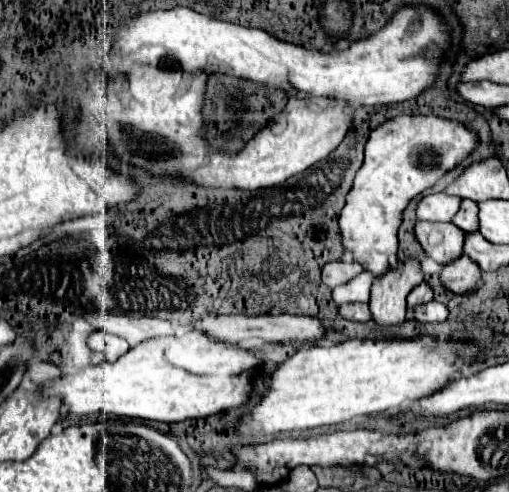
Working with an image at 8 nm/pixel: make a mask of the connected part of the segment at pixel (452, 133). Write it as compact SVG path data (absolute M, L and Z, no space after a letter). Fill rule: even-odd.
M397 116L377 126L365 144L363 166L355 176L353 188L347 194L347 204L339 216L341 242L343 248L353 256L353 260L359 262L373 276L383 276L391 268L389 258L397 256L397 246L399 246L397 228L401 224L403 210L409 204L409 200L421 194L423 190L431 188L447 170L451 170L467 154L471 154L475 146L477 146L477 136L471 130L467 130L459 122L437 118L437 116Z

